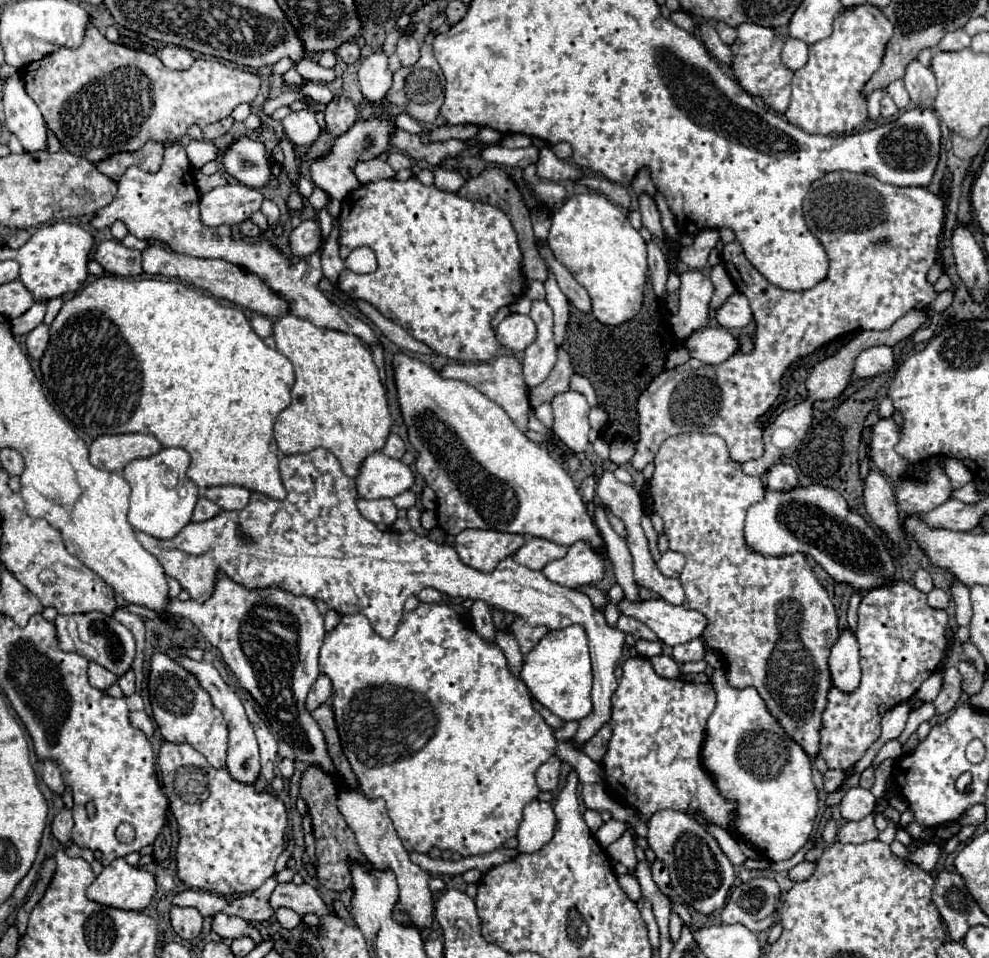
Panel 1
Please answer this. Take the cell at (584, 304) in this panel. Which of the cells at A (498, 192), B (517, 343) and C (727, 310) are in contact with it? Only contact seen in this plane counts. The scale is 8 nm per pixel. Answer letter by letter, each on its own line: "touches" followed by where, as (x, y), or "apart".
A: touches (542, 258)
B: apart
C: apart

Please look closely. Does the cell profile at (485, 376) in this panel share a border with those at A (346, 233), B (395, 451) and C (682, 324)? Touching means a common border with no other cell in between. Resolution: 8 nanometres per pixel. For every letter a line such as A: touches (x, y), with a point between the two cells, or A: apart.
A: touches (476, 362)
B: apart
C: apart

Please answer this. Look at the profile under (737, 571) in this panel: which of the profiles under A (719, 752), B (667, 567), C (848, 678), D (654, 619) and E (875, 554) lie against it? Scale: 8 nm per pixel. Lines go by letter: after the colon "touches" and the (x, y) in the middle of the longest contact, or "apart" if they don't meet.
A: touches (768, 711)
B: touches (684, 559)
C: touches (829, 657)
D: touches (701, 614)
E: touches (758, 552)

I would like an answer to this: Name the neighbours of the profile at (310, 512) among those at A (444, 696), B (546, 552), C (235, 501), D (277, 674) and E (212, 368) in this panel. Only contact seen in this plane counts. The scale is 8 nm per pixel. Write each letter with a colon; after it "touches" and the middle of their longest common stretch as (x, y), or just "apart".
A: touches (372, 626)
B: touches (523, 565)
C: touches (240, 508)
D: touches (247, 589)
E: touches (281, 482)

